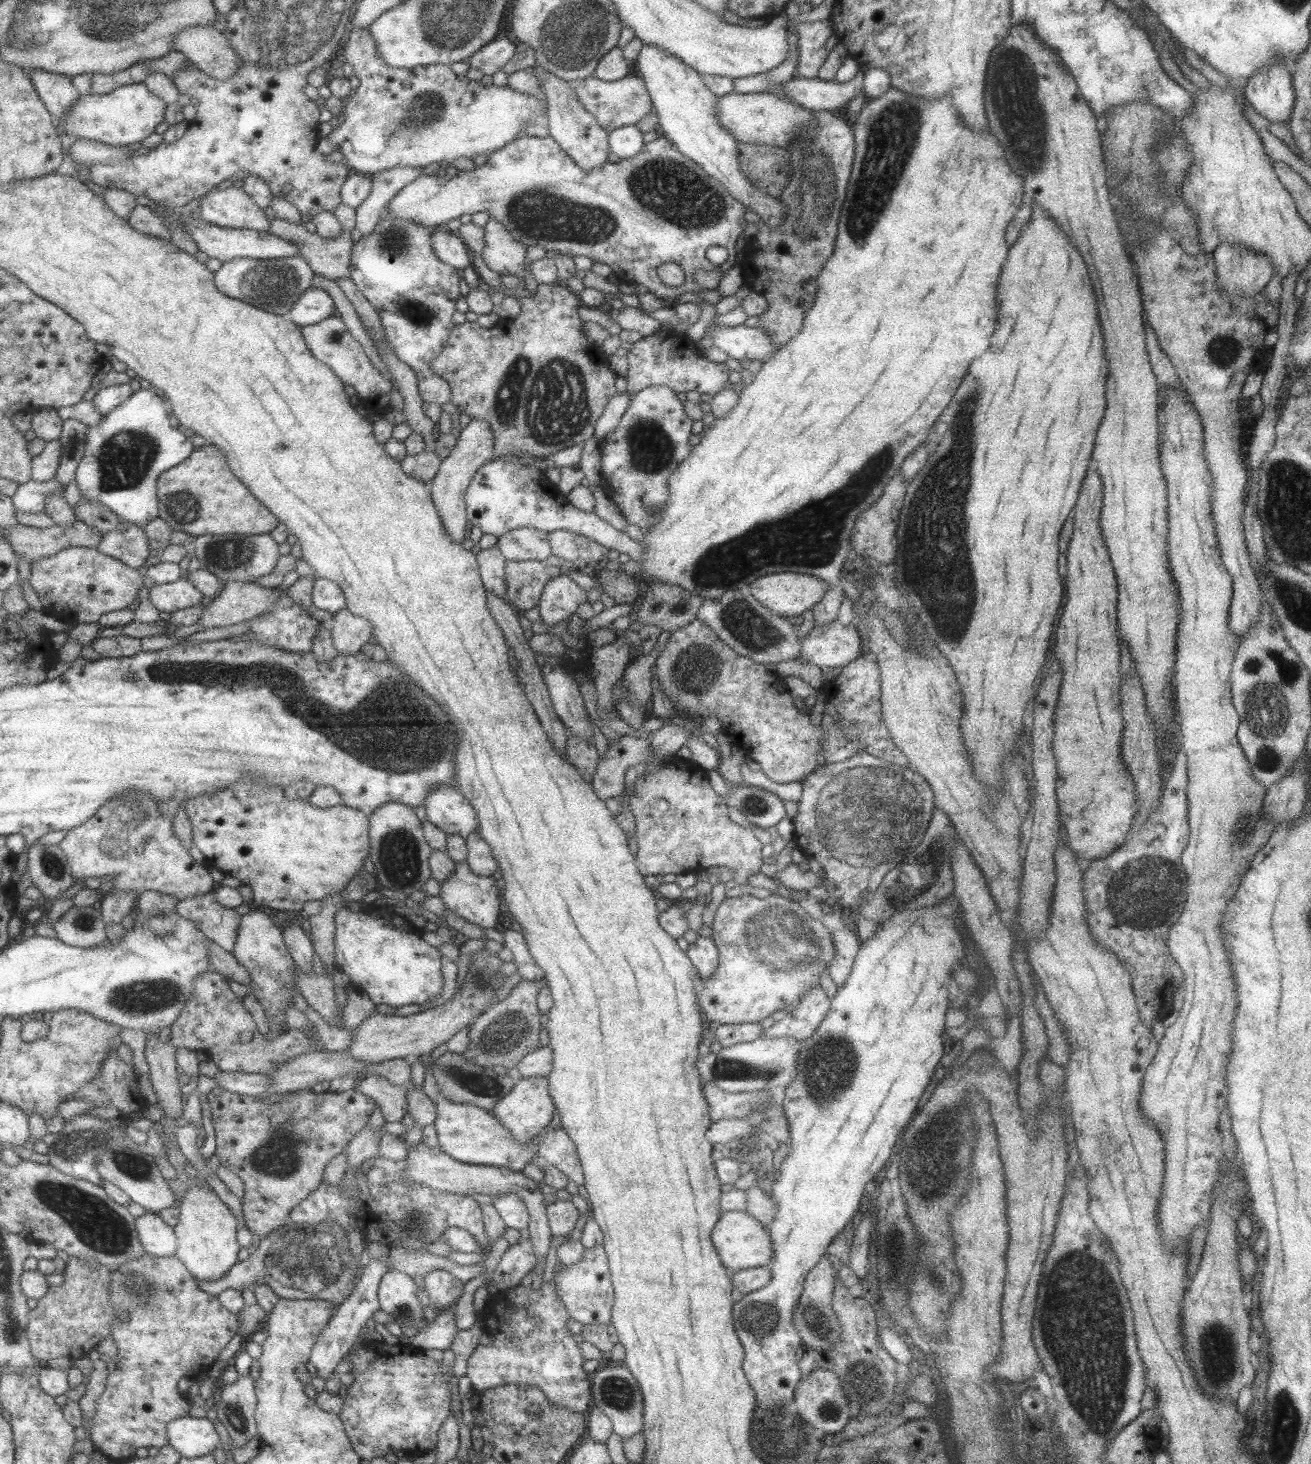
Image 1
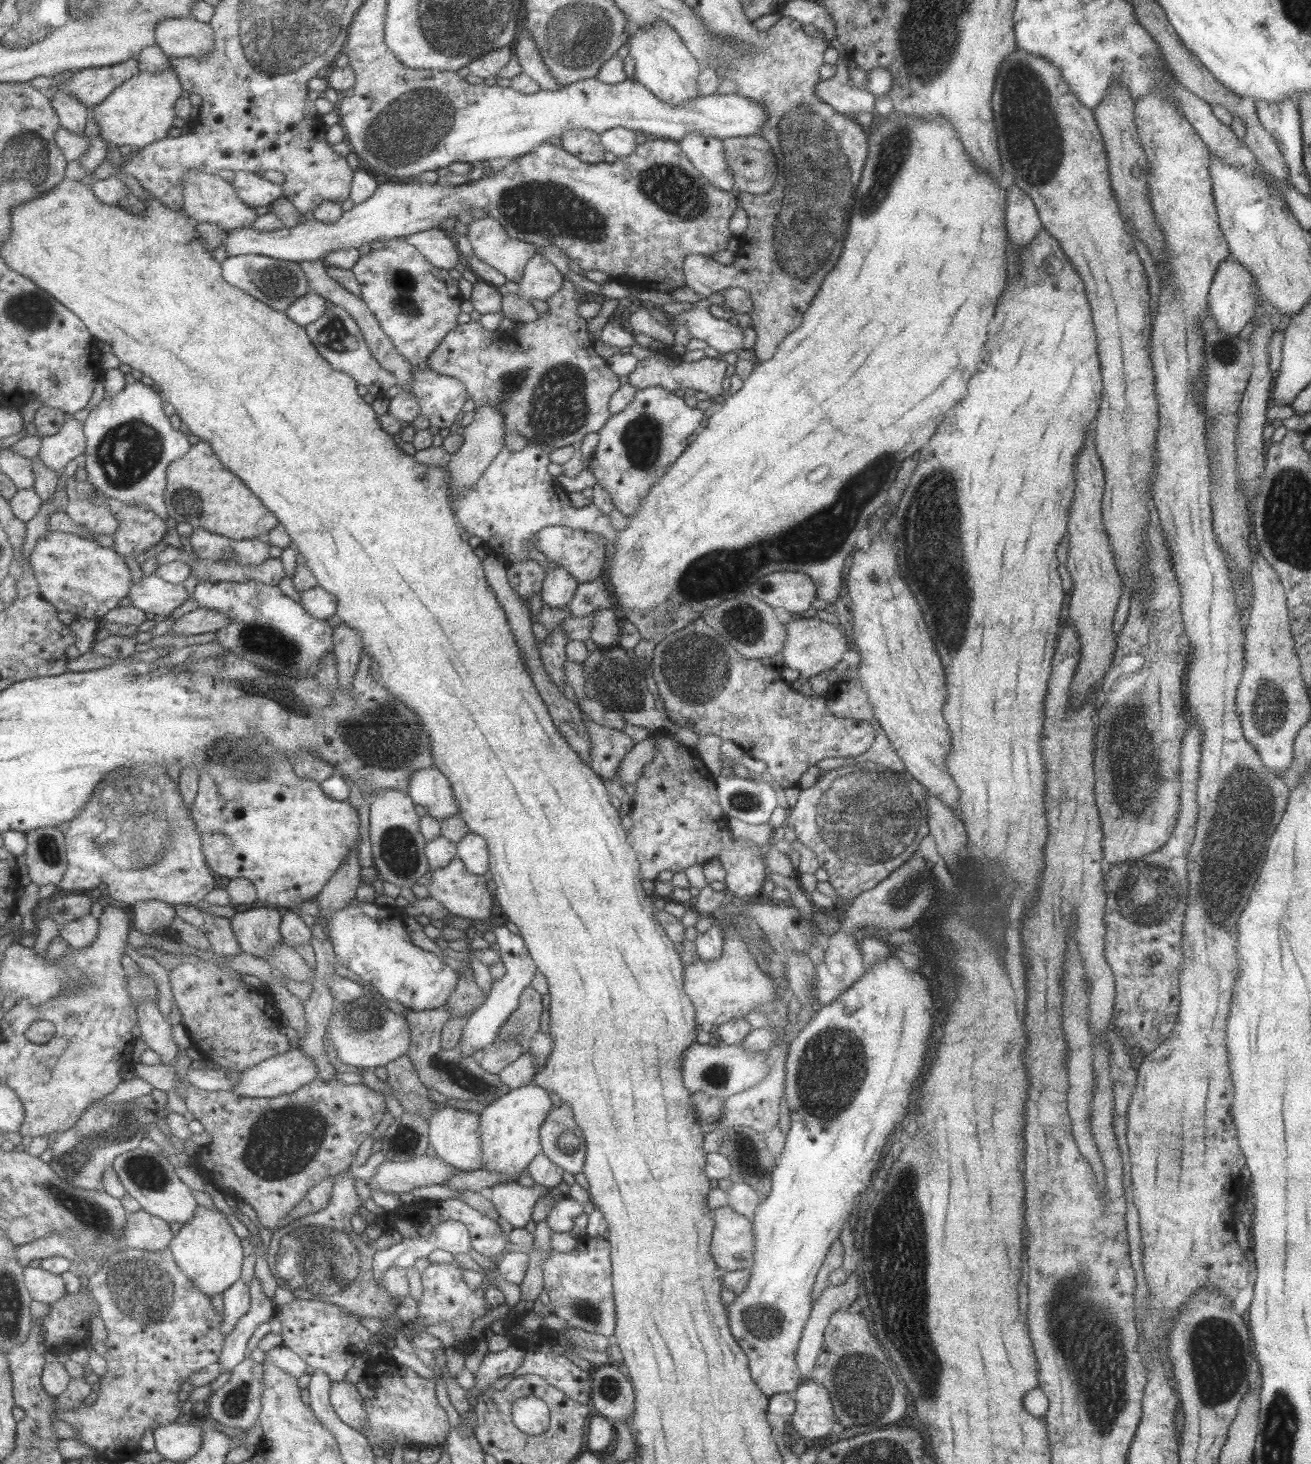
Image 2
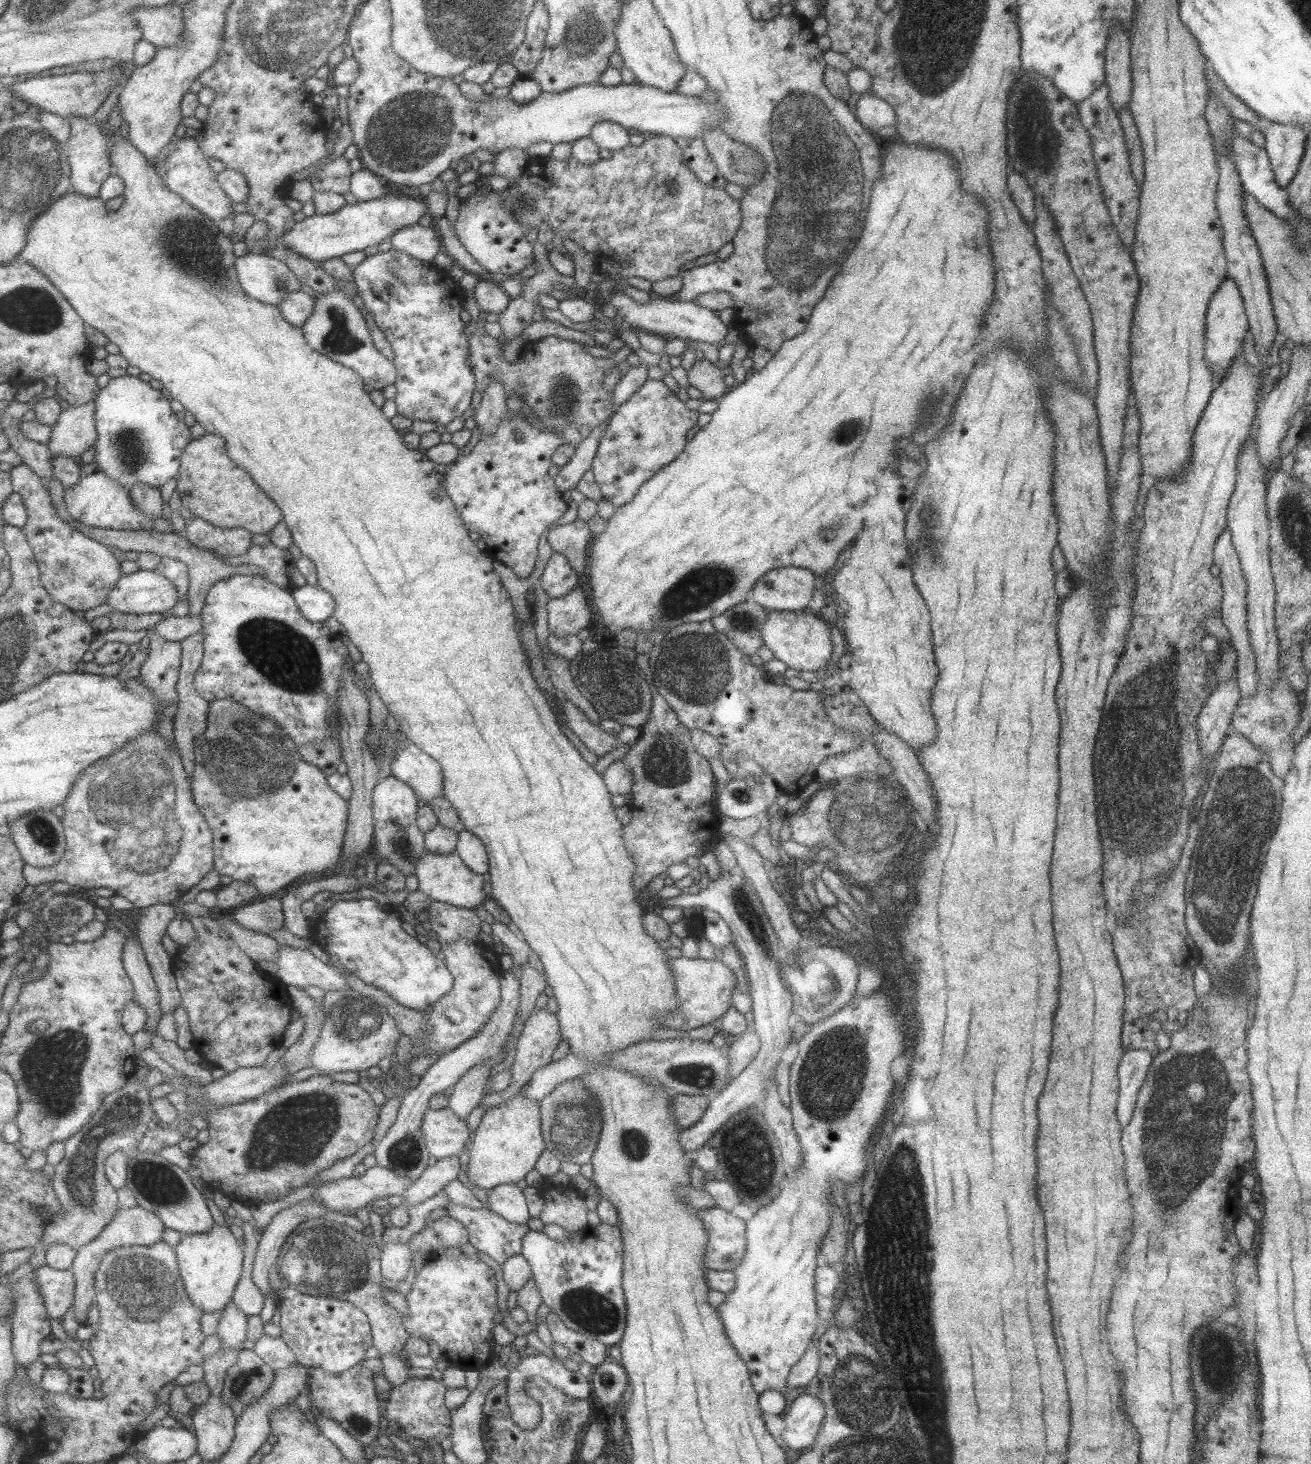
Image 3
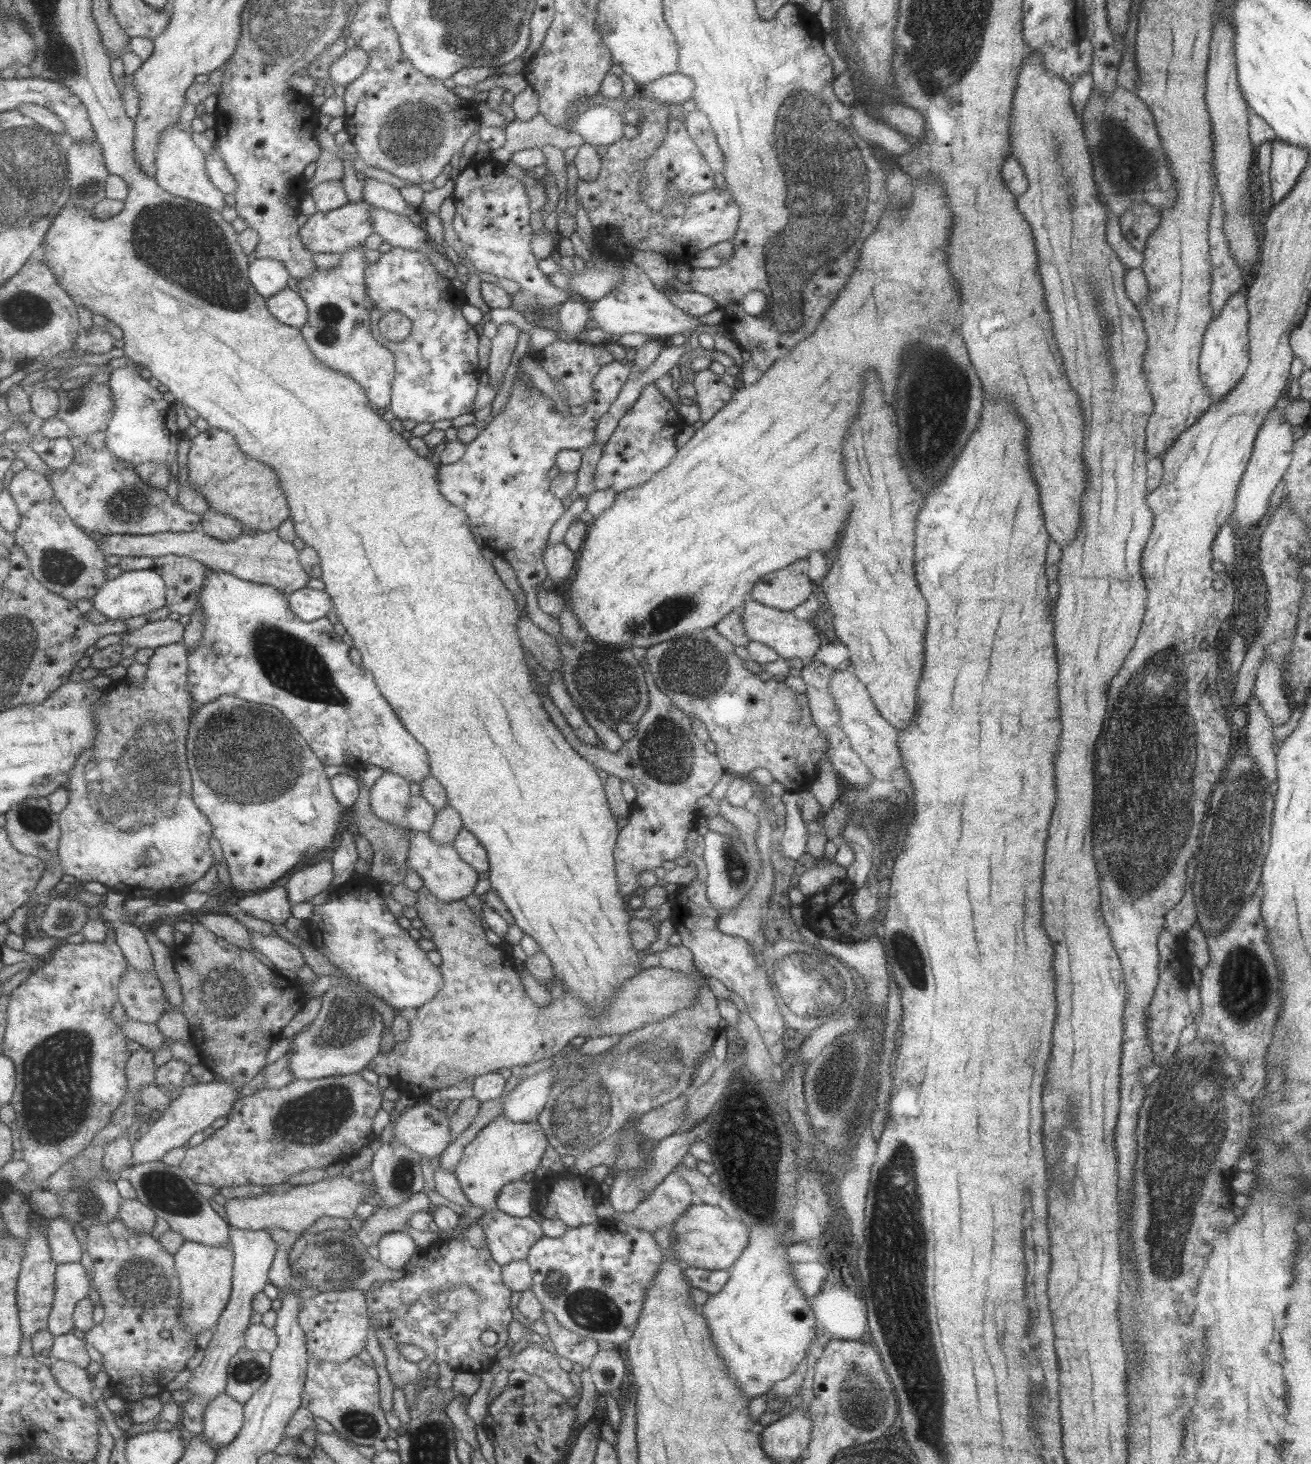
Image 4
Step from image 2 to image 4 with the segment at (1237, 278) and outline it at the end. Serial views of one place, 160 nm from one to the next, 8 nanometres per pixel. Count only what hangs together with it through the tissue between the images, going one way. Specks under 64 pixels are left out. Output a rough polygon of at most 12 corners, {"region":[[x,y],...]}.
{"region":[[1235,292],[1207,324],[1198,371],[1210,404],[1248,365],[1248,310]]}

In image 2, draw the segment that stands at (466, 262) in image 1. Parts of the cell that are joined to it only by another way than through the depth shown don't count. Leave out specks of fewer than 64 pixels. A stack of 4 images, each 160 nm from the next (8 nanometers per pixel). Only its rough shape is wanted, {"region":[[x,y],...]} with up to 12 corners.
{"region":[[442,227],[404,238],[426,262],[448,271],[463,261]]}

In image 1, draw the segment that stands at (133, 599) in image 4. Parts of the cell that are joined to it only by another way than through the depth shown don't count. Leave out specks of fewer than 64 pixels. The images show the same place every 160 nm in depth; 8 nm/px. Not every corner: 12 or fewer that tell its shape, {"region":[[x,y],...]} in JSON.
{"region":[[183,578],[156,584],[149,593],[155,608],[169,613],[205,600]]}

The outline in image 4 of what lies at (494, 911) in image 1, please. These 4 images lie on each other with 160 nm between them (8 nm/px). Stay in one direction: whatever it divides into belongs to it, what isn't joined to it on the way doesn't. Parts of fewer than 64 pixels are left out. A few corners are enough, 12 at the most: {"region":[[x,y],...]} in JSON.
{"region":[[414,831],[408,868],[443,902],[473,892],[478,873],[452,843]]}

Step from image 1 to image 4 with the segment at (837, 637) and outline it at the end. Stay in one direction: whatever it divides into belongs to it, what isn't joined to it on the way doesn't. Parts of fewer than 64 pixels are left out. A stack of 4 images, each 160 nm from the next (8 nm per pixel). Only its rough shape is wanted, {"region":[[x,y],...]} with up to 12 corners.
{"region":[[752,600],[741,607],[751,641],[785,660],[812,660],[811,620]]}

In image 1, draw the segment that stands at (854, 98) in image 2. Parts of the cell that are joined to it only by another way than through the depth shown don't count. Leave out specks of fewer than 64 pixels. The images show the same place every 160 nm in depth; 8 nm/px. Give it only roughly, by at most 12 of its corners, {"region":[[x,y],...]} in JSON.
{"region":[[864,70],[836,82],[795,77],[784,96],[810,111],[846,107],[862,90]]}

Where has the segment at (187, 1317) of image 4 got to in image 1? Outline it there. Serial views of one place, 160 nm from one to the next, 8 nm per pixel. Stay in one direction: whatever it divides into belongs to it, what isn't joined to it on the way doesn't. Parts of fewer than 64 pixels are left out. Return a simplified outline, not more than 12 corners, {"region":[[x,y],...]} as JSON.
{"region":[[190,1185],[177,1257],[197,1280],[239,1263],[241,1224],[210,1185]]}

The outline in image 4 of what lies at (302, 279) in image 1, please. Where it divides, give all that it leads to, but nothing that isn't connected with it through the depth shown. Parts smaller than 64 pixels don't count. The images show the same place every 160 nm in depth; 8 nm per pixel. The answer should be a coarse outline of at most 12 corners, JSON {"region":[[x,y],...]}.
{"region":[[256,258],[250,280],[264,299],[289,286],[280,260]]}

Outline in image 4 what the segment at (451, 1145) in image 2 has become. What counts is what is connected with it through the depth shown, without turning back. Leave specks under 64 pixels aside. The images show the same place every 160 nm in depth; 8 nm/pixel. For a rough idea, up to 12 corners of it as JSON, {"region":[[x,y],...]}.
{"region":[[431,1101],[400,1112],[393,1137],[423,1157],[450,1143],[449,1119]]}

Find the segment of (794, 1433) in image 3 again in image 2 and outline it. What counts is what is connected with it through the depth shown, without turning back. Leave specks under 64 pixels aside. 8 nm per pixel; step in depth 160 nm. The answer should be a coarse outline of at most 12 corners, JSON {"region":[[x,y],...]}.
{"region":[[807,1378],[792,1395],[791,1429],[810,1445],[832,1435],[827,1389]]}

